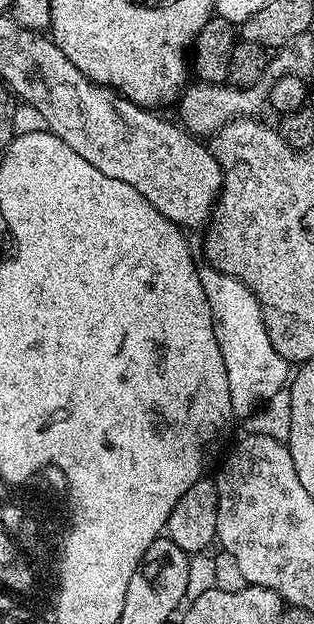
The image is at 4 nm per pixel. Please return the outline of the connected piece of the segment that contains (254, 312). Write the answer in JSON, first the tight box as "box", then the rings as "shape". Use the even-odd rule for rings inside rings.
{"box":[200,266,291,419],"shape":[[[213,266],[200,267],[203,292],[211,304],[211,316],[215,328],[215,340],[219,340],[219,352],[223,352],[223,364],[227,364],[227,384],[231,388],[231,408],[238,419],[248,419],[249,415],[264,406],[275,392],[286,389],[291,378],[291,366],[271,344],[263,320],[259,300],[235,276],[224,274]]]}

